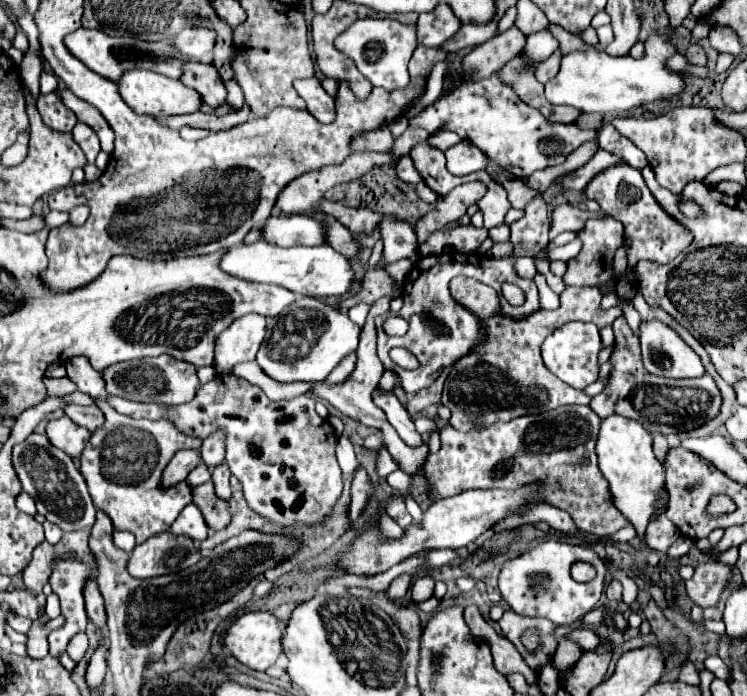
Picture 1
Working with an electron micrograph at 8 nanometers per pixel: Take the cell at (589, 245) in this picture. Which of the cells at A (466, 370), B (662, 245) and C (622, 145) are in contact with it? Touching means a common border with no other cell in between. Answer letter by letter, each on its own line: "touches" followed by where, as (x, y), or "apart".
A: touches (583, 286)
B: touches (620, 225)
C: apart

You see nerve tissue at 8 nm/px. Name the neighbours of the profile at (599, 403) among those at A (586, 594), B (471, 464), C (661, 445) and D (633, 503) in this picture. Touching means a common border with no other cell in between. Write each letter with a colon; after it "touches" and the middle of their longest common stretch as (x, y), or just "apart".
A: apart
B: touches (594, 412)
C: touches (661, 434)
D: touches (629, 418)

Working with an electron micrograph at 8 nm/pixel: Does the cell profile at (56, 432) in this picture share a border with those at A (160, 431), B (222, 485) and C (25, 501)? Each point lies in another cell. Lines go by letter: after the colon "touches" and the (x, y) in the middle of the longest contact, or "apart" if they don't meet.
A: touches (84, 444)
B: apart
C: apart

